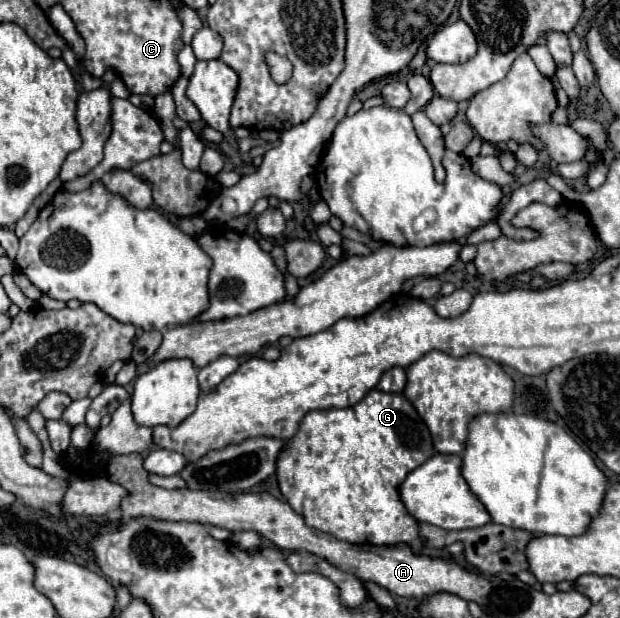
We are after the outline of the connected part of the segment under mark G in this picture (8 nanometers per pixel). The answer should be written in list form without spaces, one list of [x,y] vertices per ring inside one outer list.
[[[371,389],[353,407],[307,413],[299,423],[297,433],[285,441],[285,447],[277,457],[277,481],[287,503],[303,515],[309,527],[331,533],[349,543],[409,543],[411,547],[417,547],[421,543],[417,521],[405,511],[397,487],[409,471],[419,467],[433,453],[431,435],[415,407],[403,395]]]

